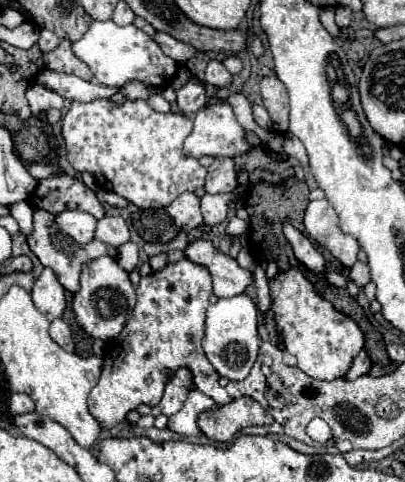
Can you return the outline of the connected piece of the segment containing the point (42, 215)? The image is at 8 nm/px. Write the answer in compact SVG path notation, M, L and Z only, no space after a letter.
M33 206L33 232L27 236L27 244L31 248L31 252L39 258L39 262L47 268L51 268L57 276L57 280L63 284L63 288L67 288L69 292L77 292L79 290L79 274L81 274L81 266L93 258L99 258L103 254L107 256L117 256L117 250L101 240L93 240L85 246L73 242L73 238L69 238L67 234L61 234L61 230L55 230L53 224L53 214L47 210L37 210L37 206Z

